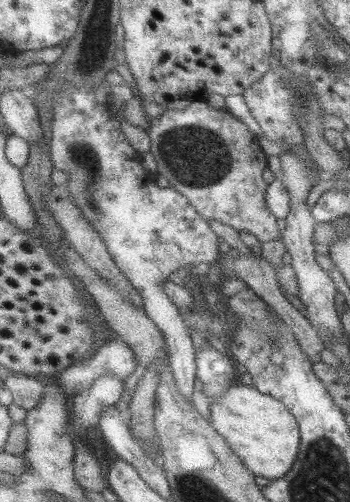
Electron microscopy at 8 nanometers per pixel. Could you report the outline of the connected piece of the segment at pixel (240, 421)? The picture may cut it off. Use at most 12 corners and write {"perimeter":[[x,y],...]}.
{"perimeter":[[243,383],[209,403],[210,425],[254,476],[282,477],[294,416]]}

